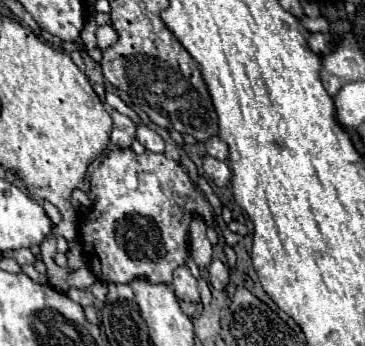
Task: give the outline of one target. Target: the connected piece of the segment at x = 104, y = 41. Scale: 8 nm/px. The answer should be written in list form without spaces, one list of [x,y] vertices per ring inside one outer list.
[[[99,26],[95,36],[97,36],[97,46],[103,48],[103,50],[117,40],[117,32],[111,26]]]

